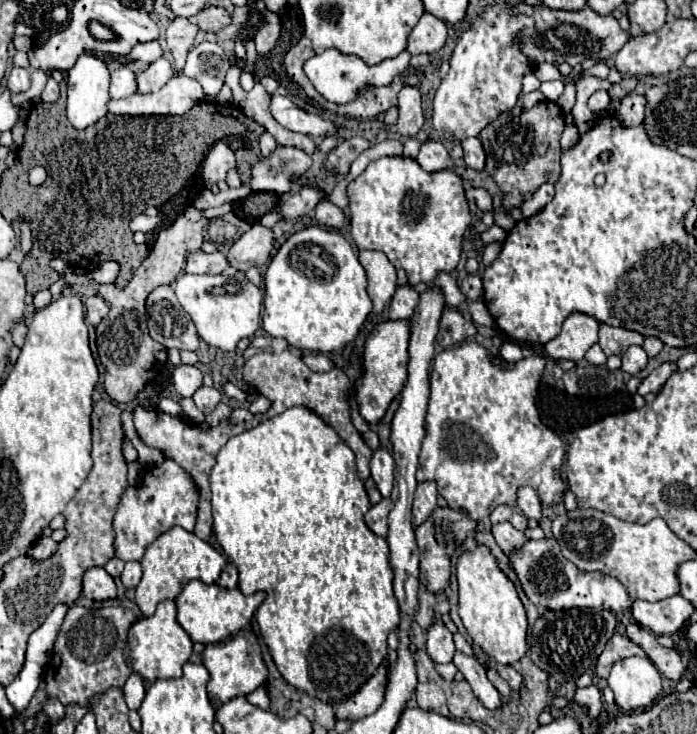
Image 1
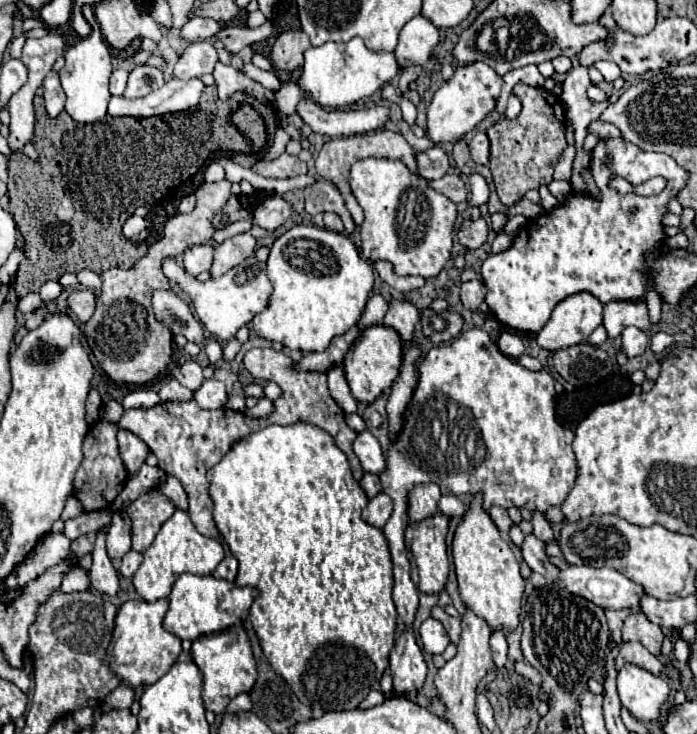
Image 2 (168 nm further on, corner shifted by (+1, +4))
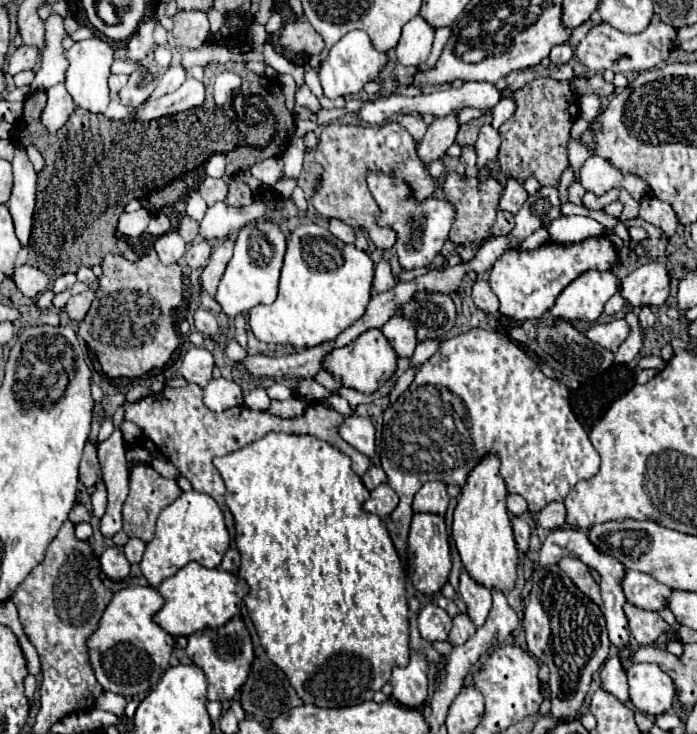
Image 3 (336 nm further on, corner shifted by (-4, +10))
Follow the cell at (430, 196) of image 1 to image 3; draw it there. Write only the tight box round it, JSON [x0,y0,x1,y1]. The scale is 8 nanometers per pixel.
[367,172,455,272]

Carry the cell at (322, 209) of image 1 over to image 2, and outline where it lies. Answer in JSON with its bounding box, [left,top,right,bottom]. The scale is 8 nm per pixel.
[324,212,344,232]

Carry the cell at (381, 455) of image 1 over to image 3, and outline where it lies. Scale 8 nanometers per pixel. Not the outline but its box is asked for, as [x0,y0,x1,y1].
[339,416,375,456]

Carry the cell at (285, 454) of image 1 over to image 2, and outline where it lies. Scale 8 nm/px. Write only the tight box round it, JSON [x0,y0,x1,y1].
[206,420,396,712]

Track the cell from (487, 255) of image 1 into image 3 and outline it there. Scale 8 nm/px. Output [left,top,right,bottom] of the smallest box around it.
[499,80,579,186]

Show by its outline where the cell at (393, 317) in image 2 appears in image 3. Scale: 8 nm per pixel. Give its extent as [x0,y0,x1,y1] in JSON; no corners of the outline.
[381,314,417,358]

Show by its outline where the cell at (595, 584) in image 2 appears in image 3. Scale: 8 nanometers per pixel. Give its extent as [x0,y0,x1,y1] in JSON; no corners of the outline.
[623,570,673,612]

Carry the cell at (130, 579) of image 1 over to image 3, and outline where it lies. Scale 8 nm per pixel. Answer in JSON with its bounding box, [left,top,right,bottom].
[123,538,145,564]

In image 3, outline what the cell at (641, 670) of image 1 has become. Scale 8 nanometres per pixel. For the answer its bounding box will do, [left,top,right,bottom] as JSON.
[627,664,675,716]

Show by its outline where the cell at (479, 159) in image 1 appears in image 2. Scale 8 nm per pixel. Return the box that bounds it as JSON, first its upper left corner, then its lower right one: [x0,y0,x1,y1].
[468,132,490,164]

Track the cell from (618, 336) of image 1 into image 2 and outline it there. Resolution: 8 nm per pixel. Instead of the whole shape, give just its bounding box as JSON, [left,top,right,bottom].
[604,302,650,340]

